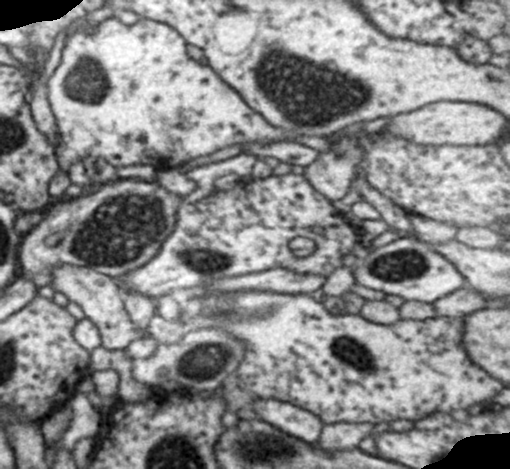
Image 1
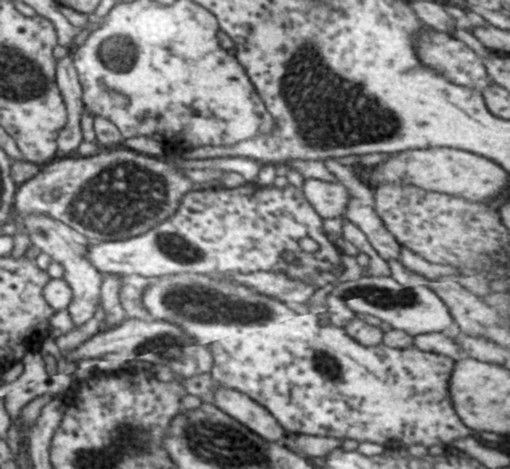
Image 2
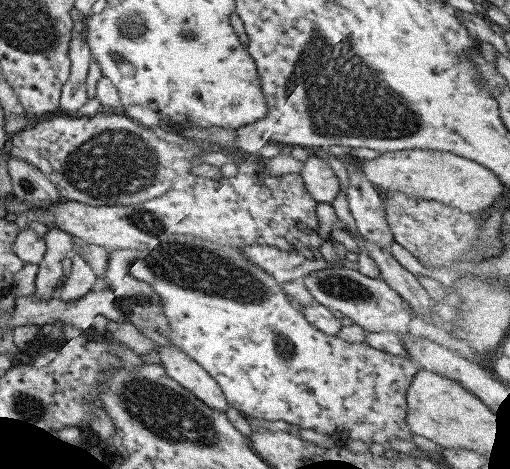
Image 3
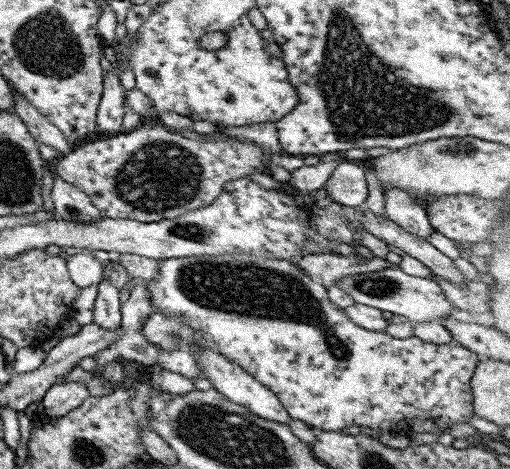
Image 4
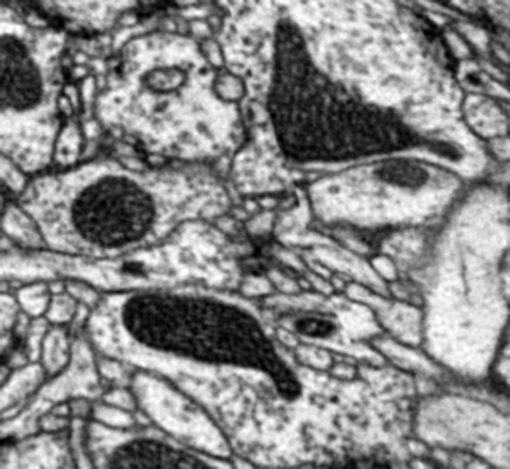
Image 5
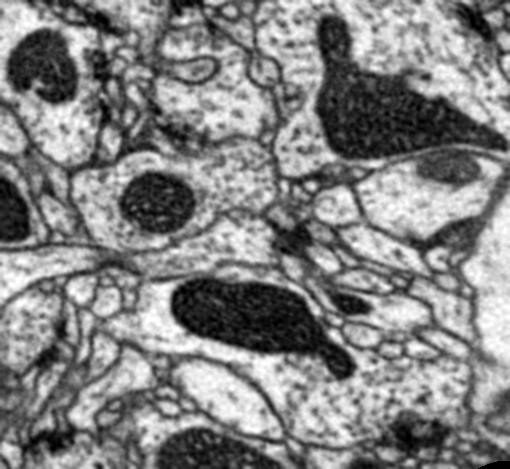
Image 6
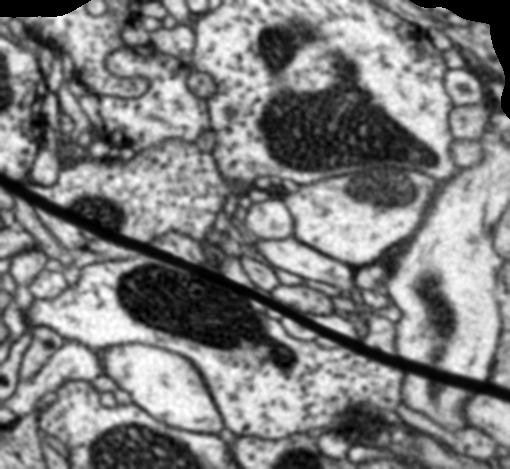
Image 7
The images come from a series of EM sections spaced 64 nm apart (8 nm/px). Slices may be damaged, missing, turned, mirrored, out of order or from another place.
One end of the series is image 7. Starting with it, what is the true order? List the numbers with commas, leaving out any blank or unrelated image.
7, 6, 5, 4, 3, 2, 1

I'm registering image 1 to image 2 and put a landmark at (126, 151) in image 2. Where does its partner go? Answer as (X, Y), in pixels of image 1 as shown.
(118, 178)

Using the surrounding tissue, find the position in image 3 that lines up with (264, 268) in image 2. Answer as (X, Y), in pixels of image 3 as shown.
(256, 243)

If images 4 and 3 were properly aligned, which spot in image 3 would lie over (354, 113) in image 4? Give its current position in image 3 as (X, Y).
(332, 109)

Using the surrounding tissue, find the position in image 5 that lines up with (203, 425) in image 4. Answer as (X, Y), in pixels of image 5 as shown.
(150, 462)

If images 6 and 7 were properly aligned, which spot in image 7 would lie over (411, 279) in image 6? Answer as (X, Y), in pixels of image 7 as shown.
(346, 299)

